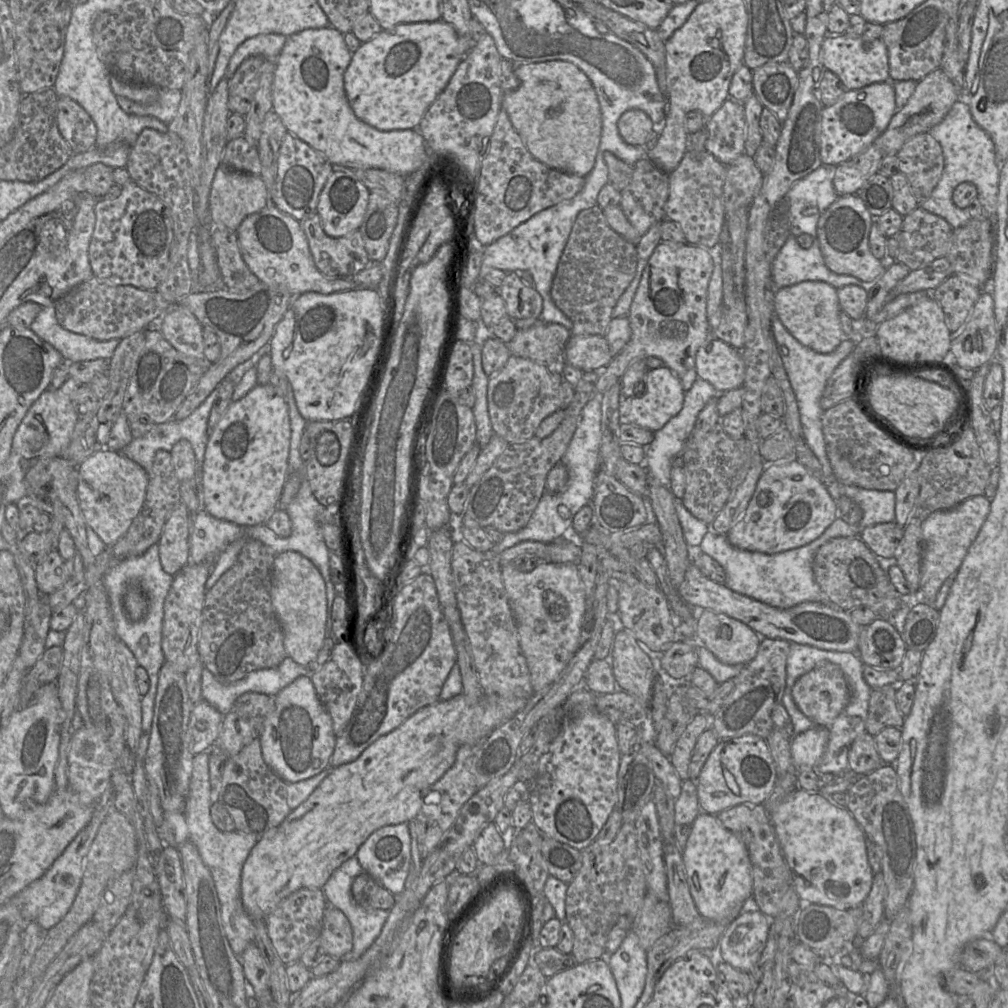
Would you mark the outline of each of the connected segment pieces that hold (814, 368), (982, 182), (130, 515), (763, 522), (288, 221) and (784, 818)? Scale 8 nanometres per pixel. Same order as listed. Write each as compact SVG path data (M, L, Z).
M773 314L772 333L779 348L781 358L795 392L803 432L809 448L821 463L824 476L836 479L826 451L826 441L823 434L822 415L824 410L820 406L820 399L827 380L836 367L851 353L856 341L845 338L838 347L830 353L818 353L801 344L783 325L777 315Z
M959 98L945 118L928 131L941 145L944 154L942 176L928 199L919 204L925 210L944 218L953 229L966 224L971 216L967 209L959 208L952 200L954 189L962 182L971 182L977 188L977 198L983 207L983 216L993 224L996 241L996 215L1000 166L996 148L989 134L974 120L965 98Z
M103 449L86 458L78 467L77 497L86 524L106 546L118 541L138 515L146 497L149 475L121 452Z
M797 460L768 464L742 517L726 534L729 543L741 550L777 554L799 548L818 538L838 518L838 501Z
M273 204L247 216L237 231L242 257L251 272L268 286L285 286L299 297L306 292L329 295L357 288L352 278L328 279L316 267L302 223Z
M798 788L786 794L769 816L794 888L805 904L842 910L861 906L871 890L874 873L868 862L865 833L847 808L837 806L830 795Z

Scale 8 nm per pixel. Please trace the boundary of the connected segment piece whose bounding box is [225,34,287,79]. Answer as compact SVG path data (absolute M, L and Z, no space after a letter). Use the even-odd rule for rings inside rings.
M261 34L244 41L232 55L226 72L230 79L240 64L251 56L262 56L275 60L281 53L287 36L281 34Z

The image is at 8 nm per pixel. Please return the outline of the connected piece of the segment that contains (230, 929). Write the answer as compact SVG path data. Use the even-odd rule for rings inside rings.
M209 752L194 755L185 809L181 813L165 814L159 829L165 844L177 847L180 843L189 840L197 847L202 861L214 880L226 937L234 954L240 958L244 950L255 942L255 923L242 904L240 886L243 865L258 839L252 834L238 830L223 832L214 825L210 816L210 807L216 799L209 780L209 757Z

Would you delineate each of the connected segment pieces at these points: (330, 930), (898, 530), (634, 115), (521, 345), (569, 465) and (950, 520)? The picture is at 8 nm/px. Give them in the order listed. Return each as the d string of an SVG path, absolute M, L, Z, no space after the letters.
M338 908L327 911L321 934L322 944L328 955L341 959L353 950L353 930L349 919Z
M895 522L879 523L865 527L860 532L860 539L871 552L886 563L893 561L896 549L903 538L904 527Z
M631 109L620 116L618 130L626 143L644 147L653 130L653 122L643 110Z
M539 320L527 329L517 329L506 346L511 355L530 359L553 373L563 374L565 345L570 338L571 332L563 325Z
M597 394L584 406L575 433L569 446L562 456L562 462L568 472L568 481L565 489L560 493L550 494L545 492L535 508L529 522L525 527L516 532L505 533L500 543L495 544L493 551L500 554L524 541L539 541L551 543L560 540L565 535L570 535L574 515L584 506L591 503L594 495L595 477L601 468L600 448L602 441L601 432L601 400L603 394Z
M984 495L970 497L949 510L931 513L922 523L923 555L920 589L925 603L934 607L937 593L944 581L961 566L990 511L990 500Z

